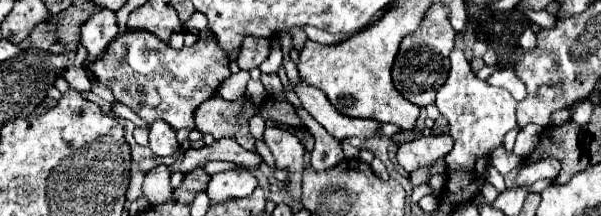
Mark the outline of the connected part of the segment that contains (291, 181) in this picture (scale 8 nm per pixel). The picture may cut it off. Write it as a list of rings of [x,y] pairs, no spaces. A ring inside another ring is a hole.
[[[267,126],[263,132],[263,142],[271,148],[277,168],[289,168],[287,188],[293,198],[301,196],[301,172],[303,172],[303,146],[295,134],[281,126]]]

